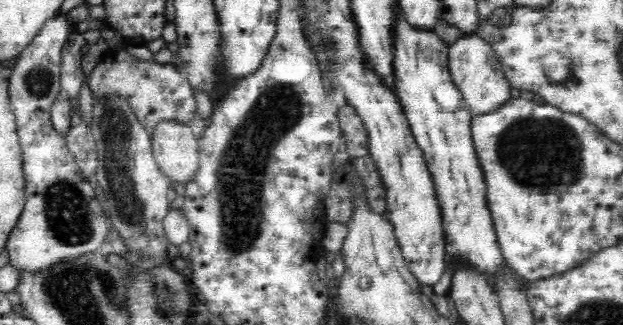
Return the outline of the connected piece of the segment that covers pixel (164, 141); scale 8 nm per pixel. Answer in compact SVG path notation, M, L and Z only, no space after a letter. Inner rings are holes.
M161 120L154 125L152 152L159 169L170 181L183 184L198 168L198 141L190 124Z

